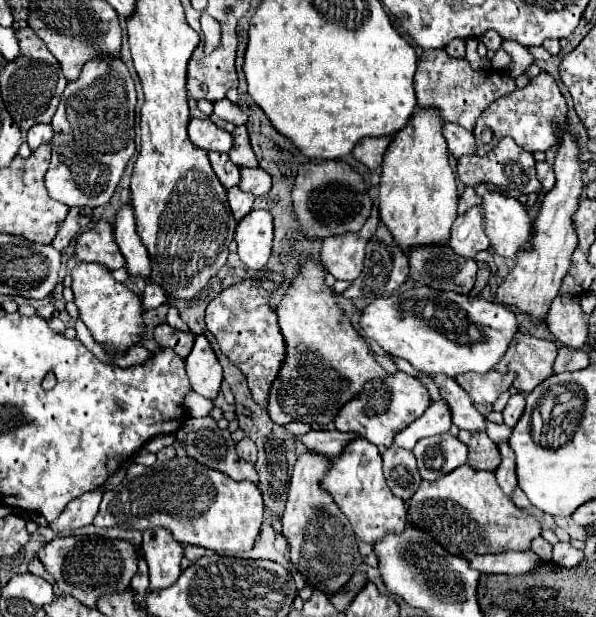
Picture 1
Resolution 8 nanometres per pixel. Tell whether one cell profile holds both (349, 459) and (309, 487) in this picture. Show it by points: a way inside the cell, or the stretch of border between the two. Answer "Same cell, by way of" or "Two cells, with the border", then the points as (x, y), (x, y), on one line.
Two cells, with the border (329, 458), (330, 467), (321, 481), (322, 488), (331, 495), (339, 509), (347, 516), (348, 522), (351, 524), (359, 540)

